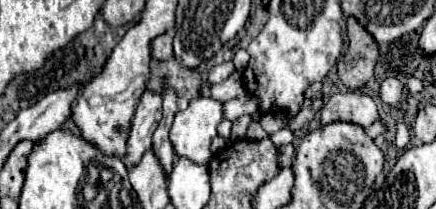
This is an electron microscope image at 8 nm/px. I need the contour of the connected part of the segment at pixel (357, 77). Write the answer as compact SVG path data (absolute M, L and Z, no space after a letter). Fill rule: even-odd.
M347 18L347 38L349 50L339 60L337 72L341 82L349 90L359 90L373 78L373 68L377 64L379 50L373 38L365 34L365 28L355 18Z

